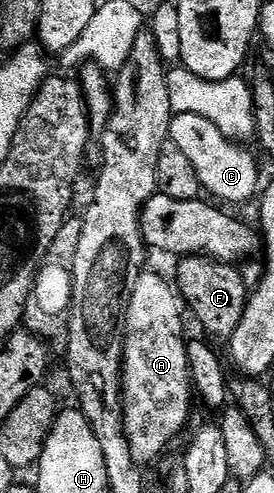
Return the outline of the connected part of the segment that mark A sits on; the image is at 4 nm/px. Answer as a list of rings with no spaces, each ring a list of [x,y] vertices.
[[[143,271],[136,279],[134,294],[128,302],[126,319],[126,342],[122,356],[122,429],[126,433],[132,459],[139,466],[146,467],[170,445],[170,440],[181,431],[190,417],[192,382],[186,347],[187,338],[182,338],[182,321],[178,318],[180,297],[175,286],[151,271]]]

